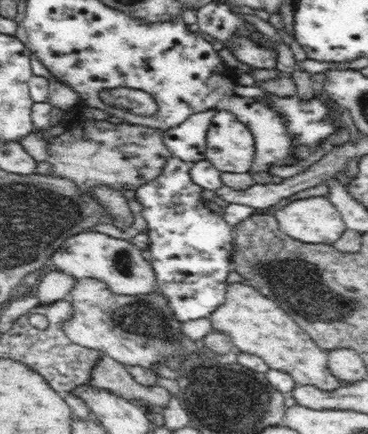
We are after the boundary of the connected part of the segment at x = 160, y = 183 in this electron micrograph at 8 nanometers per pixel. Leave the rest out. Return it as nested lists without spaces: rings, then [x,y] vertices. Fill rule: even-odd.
[[[171,157],[163,166],[159,177],[139,186],[135,199],[141,203],[141,214],[147,221],[145,232],[149,236],[150,251],[157,289],[169,302],[171,312],[179,322],[211,317],[219,305],[226,301],[227,277],[232,273],[231,255],[233,227],[227,224],[224,216],[212,212],[203,204],[200,185],[193,183],[189,169],[192,163]]]

